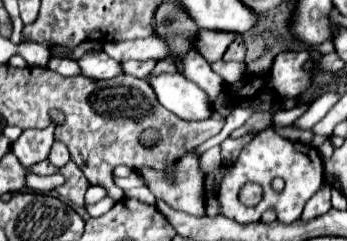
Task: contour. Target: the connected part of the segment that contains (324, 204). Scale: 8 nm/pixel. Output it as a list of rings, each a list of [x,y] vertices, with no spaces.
[[[323,184],[323,188],[305,204],[305,210],[301,214],[303,220],[311,220],[315,216],[325,214],[331,208],[331,186]]]

